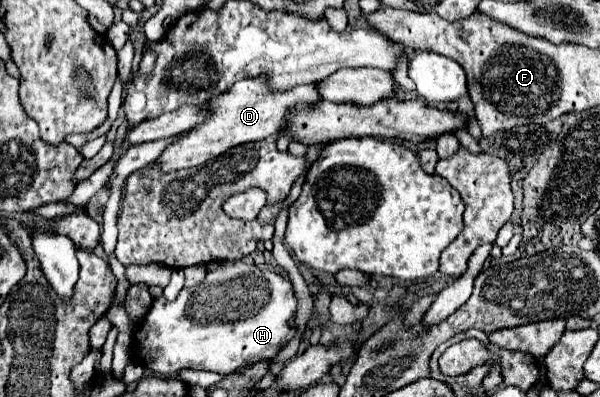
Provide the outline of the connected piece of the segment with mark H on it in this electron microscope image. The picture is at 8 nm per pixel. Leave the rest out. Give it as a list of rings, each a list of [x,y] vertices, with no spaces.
[[[245,261],[223,263],[213,271],[207,269],[207,275],[199,285],[183,287],[175,301],[167,301],[163,295],[153,299],[145,321],[141,321],[133,333],[135,359],[159,377],[175,377],[181,369],[215,371],[229,375],[241,365],[275,357],[279,349],[295,335],[295,329],[287,329],[287,319],[295,315],[295,309],[297,297],[293,293],[291,281]]]

